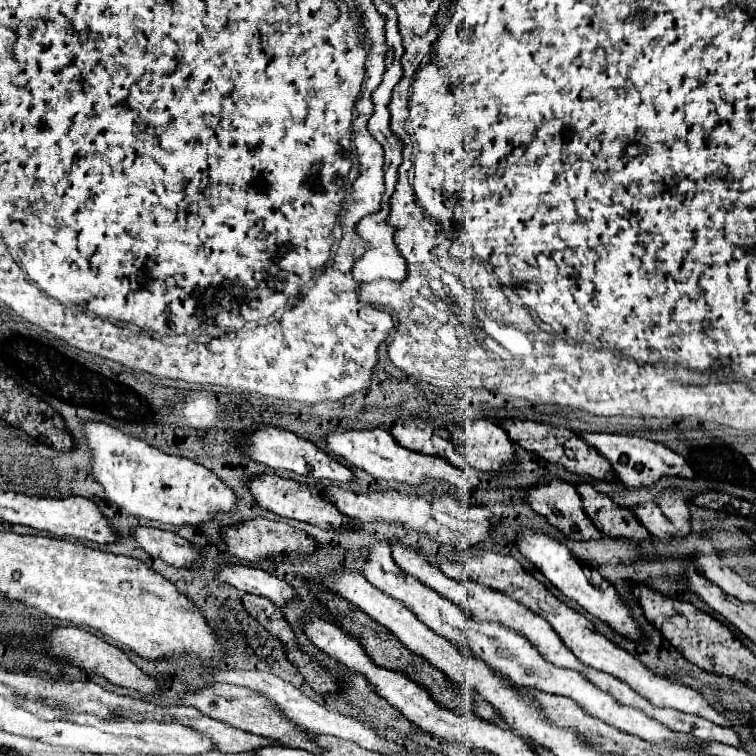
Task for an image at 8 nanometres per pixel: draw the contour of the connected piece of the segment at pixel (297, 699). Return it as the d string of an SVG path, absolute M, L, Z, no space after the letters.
M206 667L208 675L214 679L214 681L220 681L220 683L232 683L232 685L240 685L240 687L248 687L252 691L258 691L260 695L264 695L266 699L270 699L270 703L274 703L274 707L290 721L294 721L296 725L302 725L304 729L312 731L312 733L324 733L324 735L334 735L334 737L340 737L340 739L346 739L346 741L354 741L358 743L360 747L364 749L372 749L372 751L380 751L380 753L398 753L402 751L396 743L388 743L380 737L376 737L370 729L362 727L362 723L354 721L352 717L344 717L344 715L338 715L338 713L332 713L332 711L326 711L324 707L320 707L318 703L314 703L312 699L308 699L304 693L300 693L292 683L288 681L282 681L280 677L276 677L274 673L264 673L264 671L242 671L242 669L230 669L230 671L220 671L220 669L210 669Z

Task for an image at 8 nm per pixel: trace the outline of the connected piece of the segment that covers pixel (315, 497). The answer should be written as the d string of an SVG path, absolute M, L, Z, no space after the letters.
M262 473L262 475L254 475L246 481L248 491L252 493L254 501L280 515L280 517L290 517L290 519L298 519L298 521L306 521L312 523L320 529L330 529L330 527L346 527L346 525L356 525L356 521L344 517L340 511L336 511L336 507L328 501L322 499L320 495L320 487L318 485L304 485L304 483L296 483L292 479L282 479L274 473Z

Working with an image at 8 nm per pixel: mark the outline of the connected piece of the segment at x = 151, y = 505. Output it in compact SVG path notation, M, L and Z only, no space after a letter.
M86 421L84 433L90 449L92 477L106 491L106 497L136 517L172 525L198 525L216 513L234 511L236 495L210 469L188 457L168 455L144 439L132 437L102 421Z

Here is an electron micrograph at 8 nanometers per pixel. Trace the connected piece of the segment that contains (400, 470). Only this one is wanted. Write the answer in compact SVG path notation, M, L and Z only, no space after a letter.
M376 427L376 429L334 429L324 437L324 441L332 453L336 453L338 457L346 459L350 465L360 467L374 477L396 479L396 481L402 481L408 485L420 485L424 479L436 477L436 479L444 479L448 483L452 483L458 489L468 489L468 491L478 485L478 473L474 469L464 471L464 469L450 465L446 459L442 459L438 455L426 455L420 451L400 447L392 439L392 435L382 427Z

